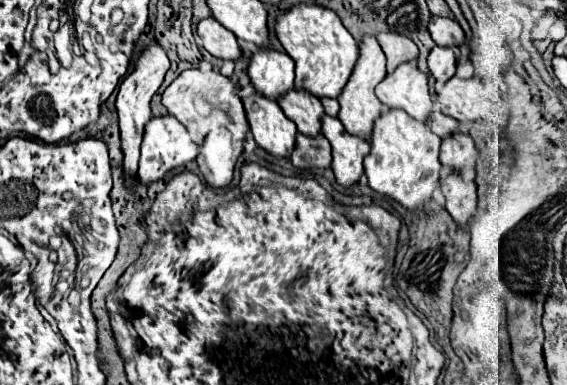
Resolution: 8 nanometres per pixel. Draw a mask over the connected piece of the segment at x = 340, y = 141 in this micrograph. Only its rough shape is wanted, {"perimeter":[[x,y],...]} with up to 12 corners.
{"perimeter":[[322,116],[332,144],[332,170],[342,186],[364,174],[370,144],[346,132],[334,116]]}

